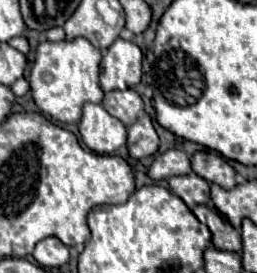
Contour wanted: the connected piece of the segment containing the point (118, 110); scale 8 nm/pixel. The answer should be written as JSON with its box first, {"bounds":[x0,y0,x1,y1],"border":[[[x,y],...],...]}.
{"bounds":[103,89,145,127],"border":[[[125,89],[125,91],[109,91],[105,93],[103,99],[103,109],[123,121],[127,127],[133,125],[145,111],[143,111],[143,101],[135,89]]]}

